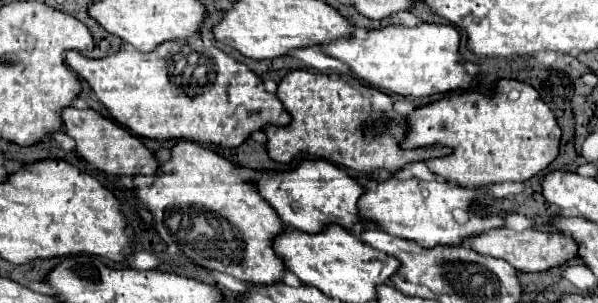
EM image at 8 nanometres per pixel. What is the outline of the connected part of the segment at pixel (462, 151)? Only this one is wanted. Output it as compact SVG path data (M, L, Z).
M503 79L491 95L459 93L419 107L409 115L409 137L405 147L437 143L455 149L453 155L431 159L431 171L461 187L481 187L505 181L527 181L547 169L557 157L561 145L561 127L555 113L541 101L539 93L521 81Z

